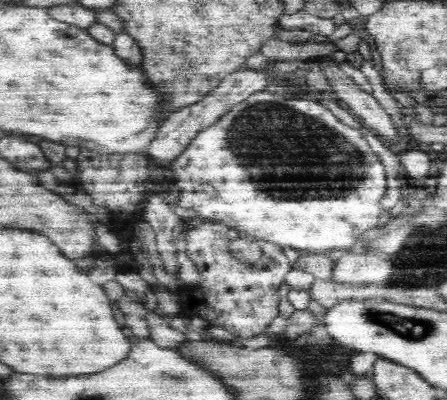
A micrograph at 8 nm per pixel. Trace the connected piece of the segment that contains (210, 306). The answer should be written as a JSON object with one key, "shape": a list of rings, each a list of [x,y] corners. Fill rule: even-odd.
{"shape":[[[203,220],[202,224],[184,232],[186,258],[194,264],[198,280],[186,284],[176,292],[177,316],[200,318],[209,325],[222,327],[236,337],[253,337],[276,325],[278,318],[278,292],[291,271],[291,264],[284,247],[270,240],[251,237],[248,233],[229,228],[215,221]],[[237,241],[252,242],[259,248],[260,256],[253,261],[236,257],[232,244]]]}

